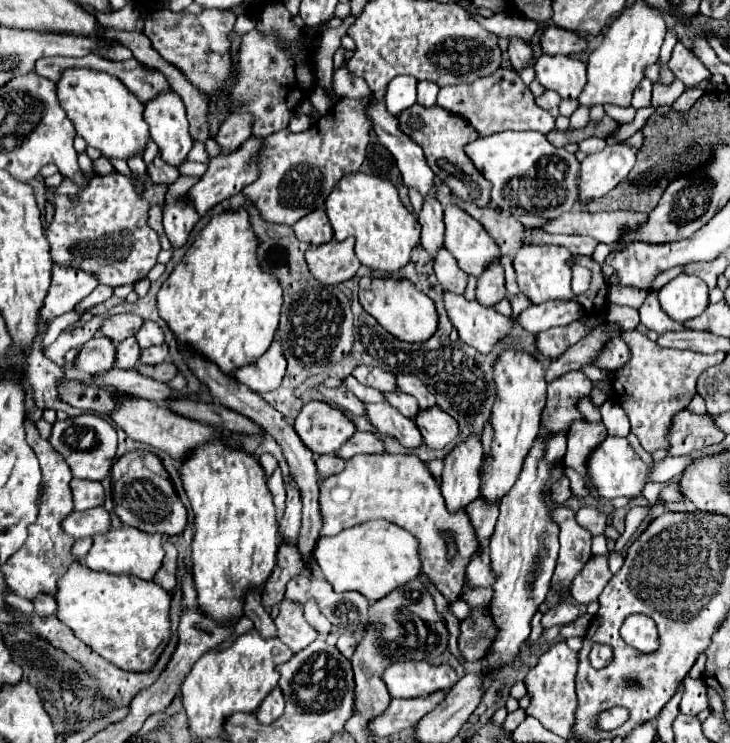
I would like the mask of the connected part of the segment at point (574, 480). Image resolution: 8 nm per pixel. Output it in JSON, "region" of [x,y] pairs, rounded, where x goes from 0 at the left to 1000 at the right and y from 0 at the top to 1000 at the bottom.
{"region":[[[775,630],[775,641],[778,641],[778,646],[781,646],[781,659],[784,659],[784,665],[792,668],[792,670],[803,670],[805,659],[803,659],[803,654],[800,654],[800,643],[797,643],[795,638],[789,638],[784,630]]]}

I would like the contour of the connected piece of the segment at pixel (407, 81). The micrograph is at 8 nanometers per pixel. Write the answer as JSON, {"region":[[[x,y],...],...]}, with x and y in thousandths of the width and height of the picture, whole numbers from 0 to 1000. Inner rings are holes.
{"region":[[[542,102],[529,121],[529,148],[540,156],[545,156],[551,148],[562,145],[570,137],[570,105],[562,102]]]}

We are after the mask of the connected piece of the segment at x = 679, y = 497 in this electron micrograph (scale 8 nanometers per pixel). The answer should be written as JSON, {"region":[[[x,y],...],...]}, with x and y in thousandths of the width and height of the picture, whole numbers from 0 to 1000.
{"region":[[[921,651],[912,657],[910,657],[903,666],[912,676],[937,676],[938,670],[930,661],[929,651]]]}

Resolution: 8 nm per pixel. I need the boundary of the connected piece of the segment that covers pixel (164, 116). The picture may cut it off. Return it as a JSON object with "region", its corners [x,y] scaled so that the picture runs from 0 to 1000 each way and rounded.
{"region":[[[241,124],[219,127],[200,140],[197,159],[205,170],[205,183],[219,199],[219,213],[247,226],[258,218],[258,207],[266,197],[266,188],[258,178],[255,148]]]}

